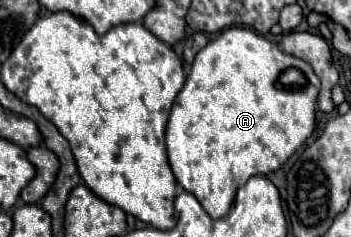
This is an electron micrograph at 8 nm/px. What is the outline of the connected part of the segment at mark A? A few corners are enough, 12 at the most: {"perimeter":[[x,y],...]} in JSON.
{"perimeter":[[253,29],[195,55],[167,155],[211,219],[313,133],[319,77]]}

